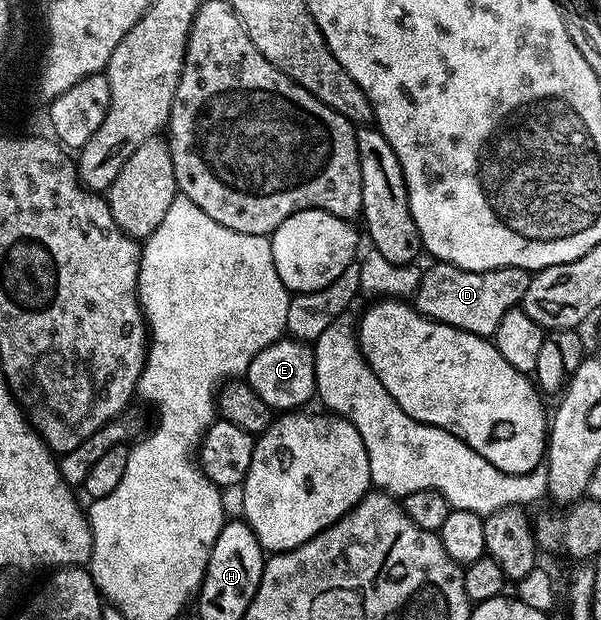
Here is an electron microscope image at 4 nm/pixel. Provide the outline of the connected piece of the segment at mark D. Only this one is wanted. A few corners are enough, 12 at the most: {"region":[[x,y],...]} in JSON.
{"region":[[518,267],[424,268],[417,310],[486,337],[520,304]]}

